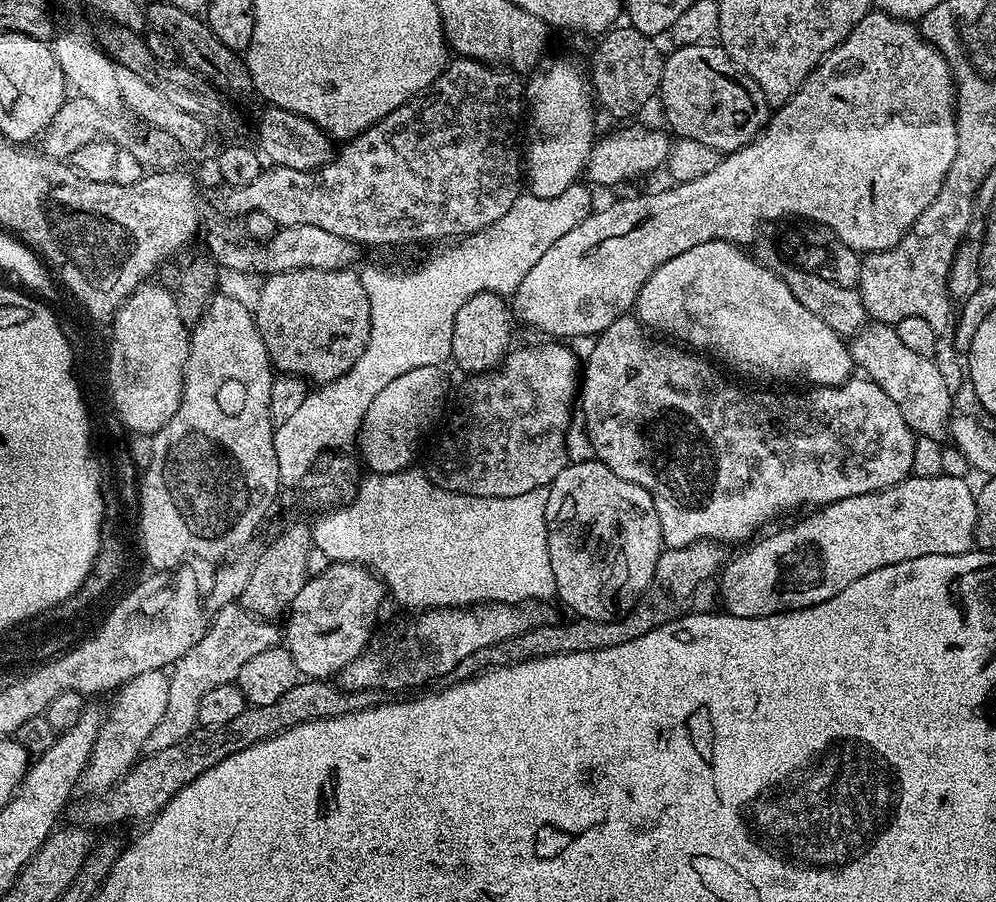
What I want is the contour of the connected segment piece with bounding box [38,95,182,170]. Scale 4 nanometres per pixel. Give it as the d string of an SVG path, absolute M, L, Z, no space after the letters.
M73 95L68 98L60 110L54 115L53 121L45 129L43 135L39 137L38 148L43 155L53 156L56 160L67 161L78 150L82 150L87 144L95 144L97 139L109 140L117 148L130 150L138 162L144 164L148 170L172 170L182 157L182 150L166 130L140 127L135 123L127 124L124 120L119 120L119 115L102 110L95 102L90 102L90 98Z

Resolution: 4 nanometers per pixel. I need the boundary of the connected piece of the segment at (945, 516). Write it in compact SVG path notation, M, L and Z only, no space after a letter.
M913 474L907 480L898 482L889 488L883 488L870 494L858 494L854 498L842 498L834 501L833 504L817 507L815 510L809 511L812 513L802 517L797 524L792 524L789 528L780 528L777 532L770 533L765 540L757 539L755 543L748 546L753 546L753 548L746 549L741 556L736 556L733 560L731 557L719 573L719 603L722 608L724 606L723 611L729 616L754 618L755 616L773 616L775 612L791 612L793 608L809 608L834 598L834 594L846 590L846 586L850 586L850 582L858 582L858 578L862 578L862 574L870 574L870 570L878 570L882 566L894 566L898 562L906 562L910 558L926 558L934 554L961 556L973 551L976 538L976 492L962 477L948 475L918 476Z

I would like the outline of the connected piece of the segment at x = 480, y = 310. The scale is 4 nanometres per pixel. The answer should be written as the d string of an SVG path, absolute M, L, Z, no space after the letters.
M479 292L474 294L454 314L452 331L451 363L456 363L464 374L488 372L496 367L510 351L514 316L506 303L505 297L496 292Z

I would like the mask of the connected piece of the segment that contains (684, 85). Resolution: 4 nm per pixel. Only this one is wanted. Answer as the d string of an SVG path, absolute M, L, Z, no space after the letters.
M719 43L676 46L671 50L673 52L669 51L664 57L658 93L658 101L660 100L661 106L664 107L664 116L668 119L667 127L677 137L689 136L694 138L694 142L703 142L721 154L736 152L750 143L768 123L770 115L770 105L758 82L754 82L750 74L746 74L739 64L735 64L728 57Z

